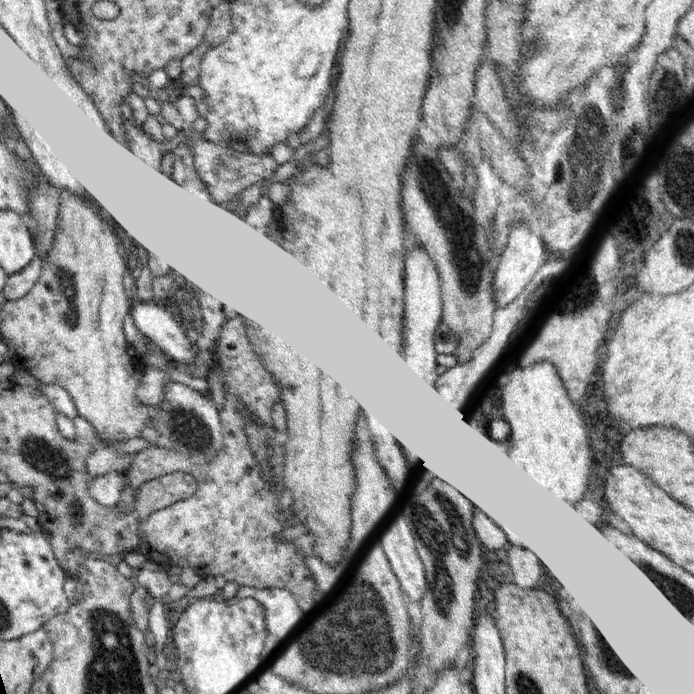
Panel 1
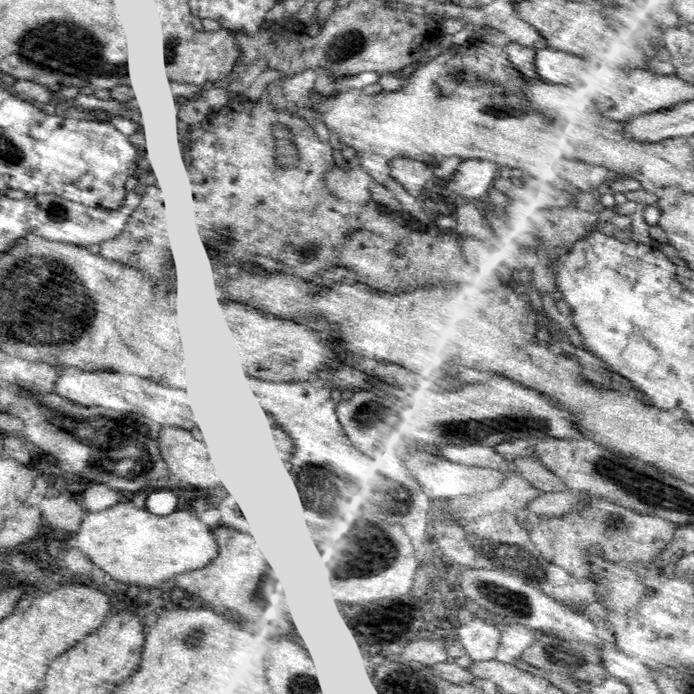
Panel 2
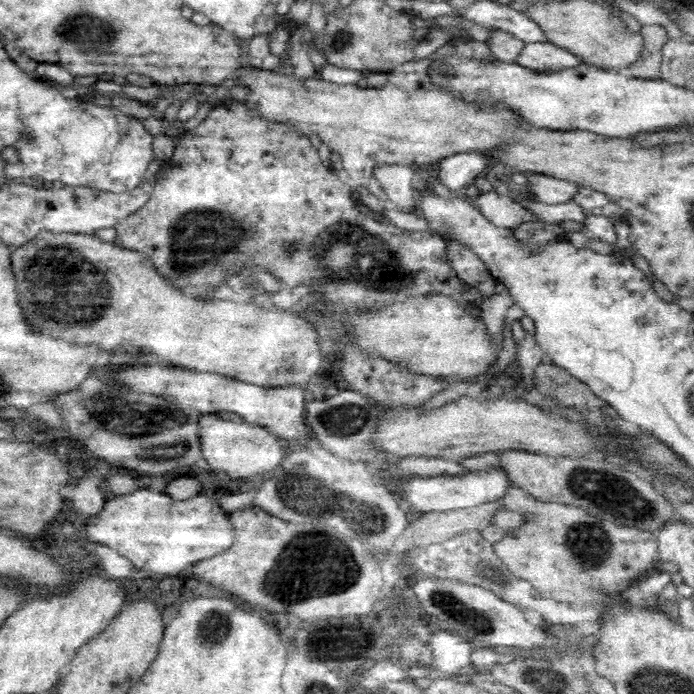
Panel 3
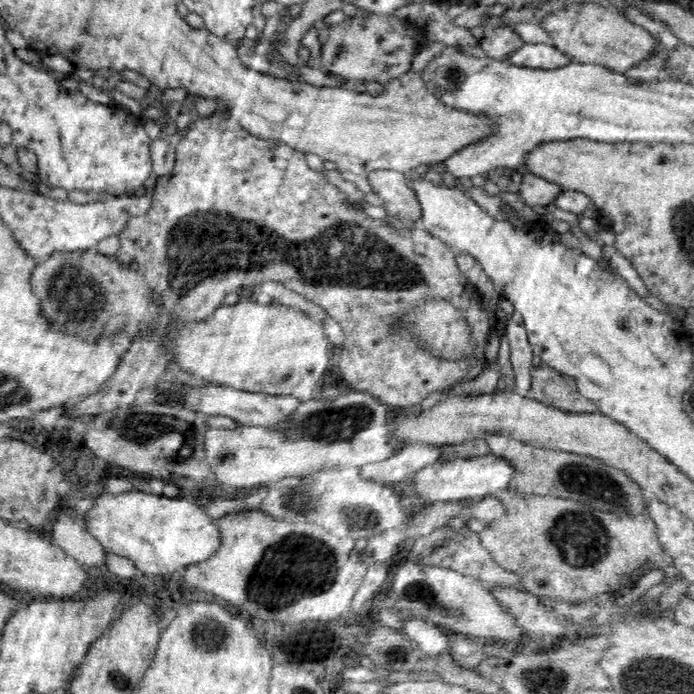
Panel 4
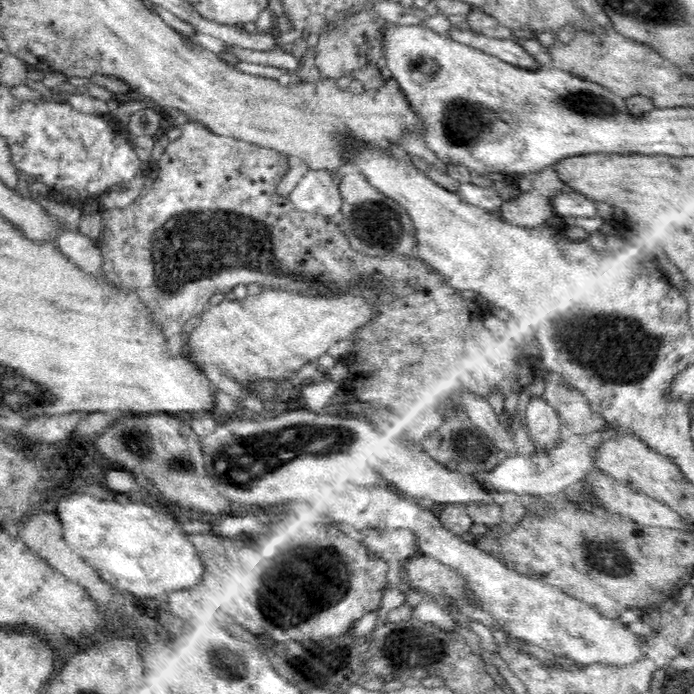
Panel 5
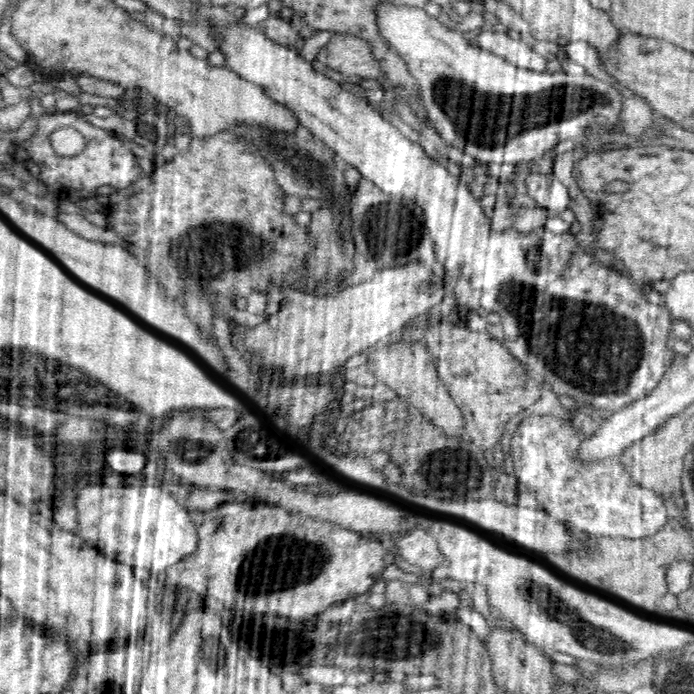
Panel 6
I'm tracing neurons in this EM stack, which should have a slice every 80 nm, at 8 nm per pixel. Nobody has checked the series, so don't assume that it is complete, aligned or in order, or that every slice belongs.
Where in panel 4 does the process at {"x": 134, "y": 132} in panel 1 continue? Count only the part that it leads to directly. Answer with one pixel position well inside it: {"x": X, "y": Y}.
{"x": 535, "y": 192}

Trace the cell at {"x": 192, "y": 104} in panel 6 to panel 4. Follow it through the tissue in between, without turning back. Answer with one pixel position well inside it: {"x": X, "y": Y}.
{"x": 95, "y": 15}

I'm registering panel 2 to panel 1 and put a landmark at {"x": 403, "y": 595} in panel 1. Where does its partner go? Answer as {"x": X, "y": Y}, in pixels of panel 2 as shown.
{"x": 55, "y": 369}

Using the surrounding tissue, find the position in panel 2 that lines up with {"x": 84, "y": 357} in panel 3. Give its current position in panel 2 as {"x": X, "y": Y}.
{"x": 61, "y": 371}

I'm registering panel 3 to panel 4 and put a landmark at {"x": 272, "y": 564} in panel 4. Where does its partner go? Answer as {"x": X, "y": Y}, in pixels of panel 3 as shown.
{"x": 283, "y": 560}

